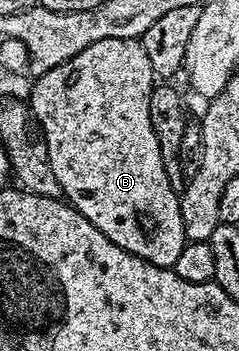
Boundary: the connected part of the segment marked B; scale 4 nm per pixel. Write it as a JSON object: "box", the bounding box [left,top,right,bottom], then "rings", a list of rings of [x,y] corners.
{"box":[30,38,186,267],"rings":[[[135,38],[126,40],[98,40],[98,44],[90,44],[90,48],[82,48],[78,56],[58,64],[58,68],[50,68],[50,72],[39,75],[31,83],[30,113],[36,122],[40,121],[39,133],[42,135],[43,149],[48,153],[48,162],[54,170],[54,175],[61,185],[62,195],[102,236],[106,236],[118,248],[138,256],[155,266],[175,267],[178,255],[182,252],[186,241],[182,228],[182,212],[180,211],[180,194],[172,187],[168,179],[169,167],[166,165],[162,152],[158,148],[158,136],[154,136],[154,128],[150,124],[150,92],[154,85],[154,75],[150,68],[150,60],[146,56],[143,41]]]}

